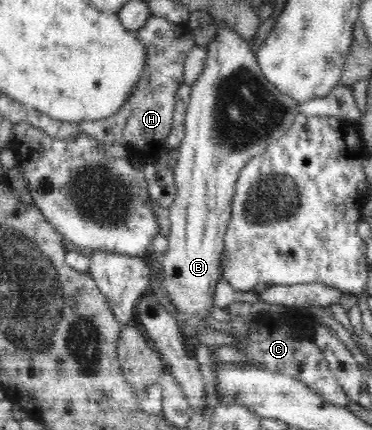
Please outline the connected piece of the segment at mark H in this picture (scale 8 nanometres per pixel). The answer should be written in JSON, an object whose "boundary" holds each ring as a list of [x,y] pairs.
{"boundary":[[[150,16],[136,32],[146,48],[148,65],[142,79],[138,79],[138,85],[134,85],[131,94],[116,113],[96,121],[78,123],[56,120],[38,110],[29,109],[25,120],[52,137],[66,139],[76,135],[88,136],[98,142],[124,145],[130,152],[143,158],[158,155],[160,147],[165,147],[166,139],[172,131],[172,114],[176,102],[174,95],[178,87],[185,83],[186,54],[195,46],[195,41],[186,24],[174,24],[158,16]]]}

